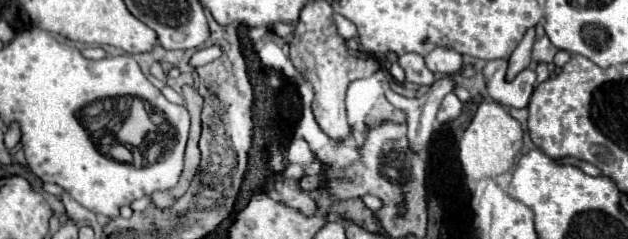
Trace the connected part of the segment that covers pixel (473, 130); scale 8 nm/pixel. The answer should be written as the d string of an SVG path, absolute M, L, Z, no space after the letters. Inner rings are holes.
M481 102L471 124L463 132L459 140L459 162L463 166L463 172L469 178L495 178L503 172L507 172L517 152L523 146L523 130L521 124L509 116L509 112L497 104L497 102Z

